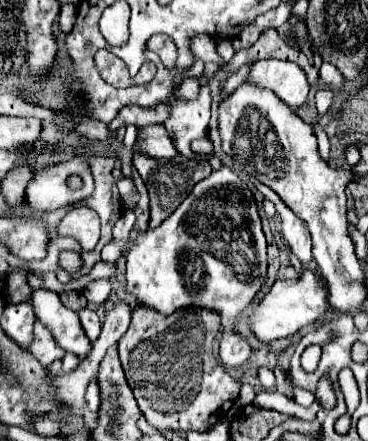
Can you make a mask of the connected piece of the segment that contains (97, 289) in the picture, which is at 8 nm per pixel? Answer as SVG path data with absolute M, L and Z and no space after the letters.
M98 279L91 281L83 291L81 291L89 303L102 304L109 298L111 293L111 283L108 279Z

